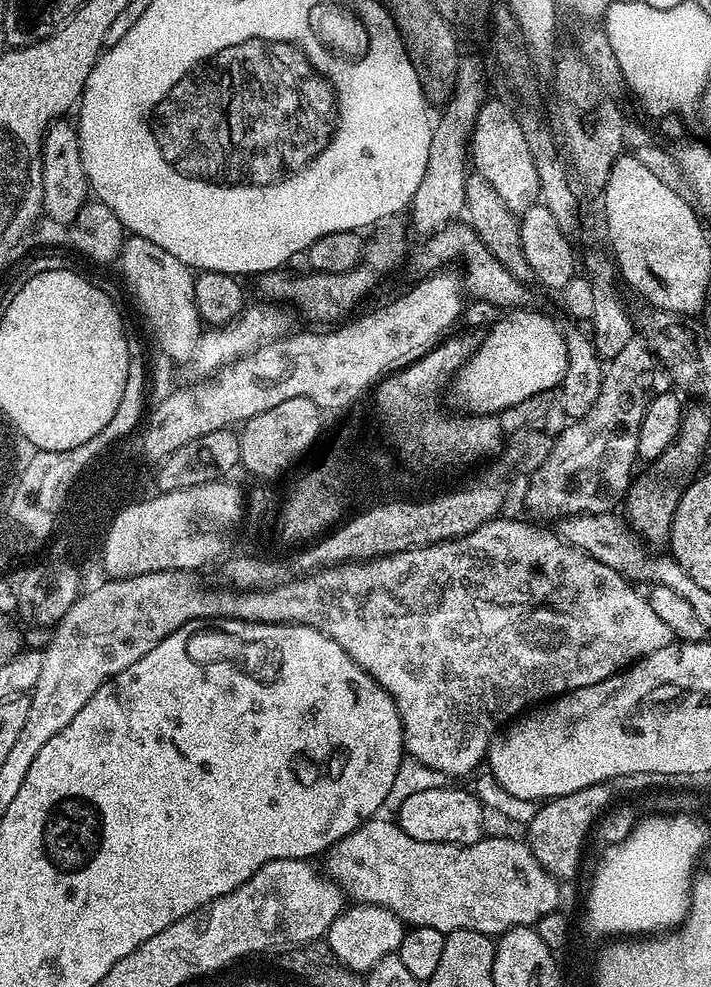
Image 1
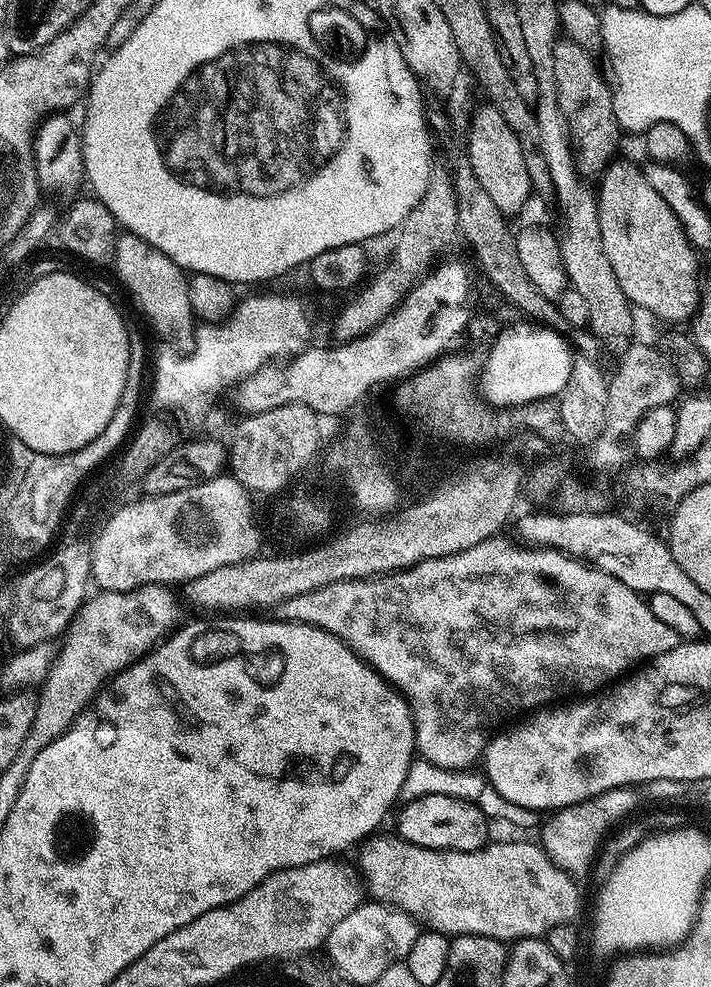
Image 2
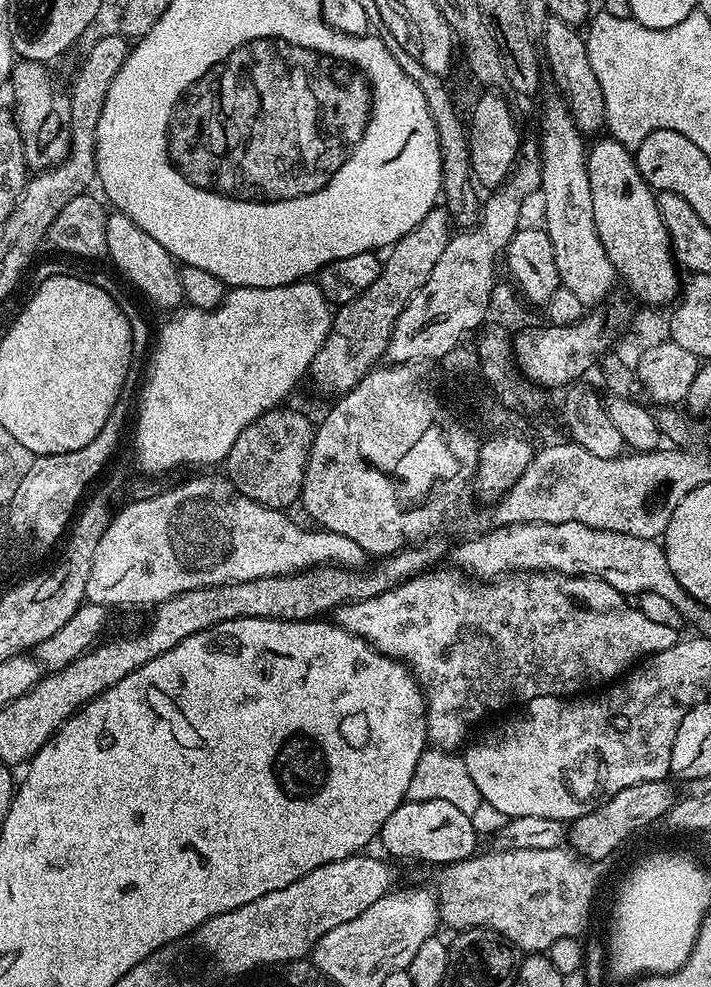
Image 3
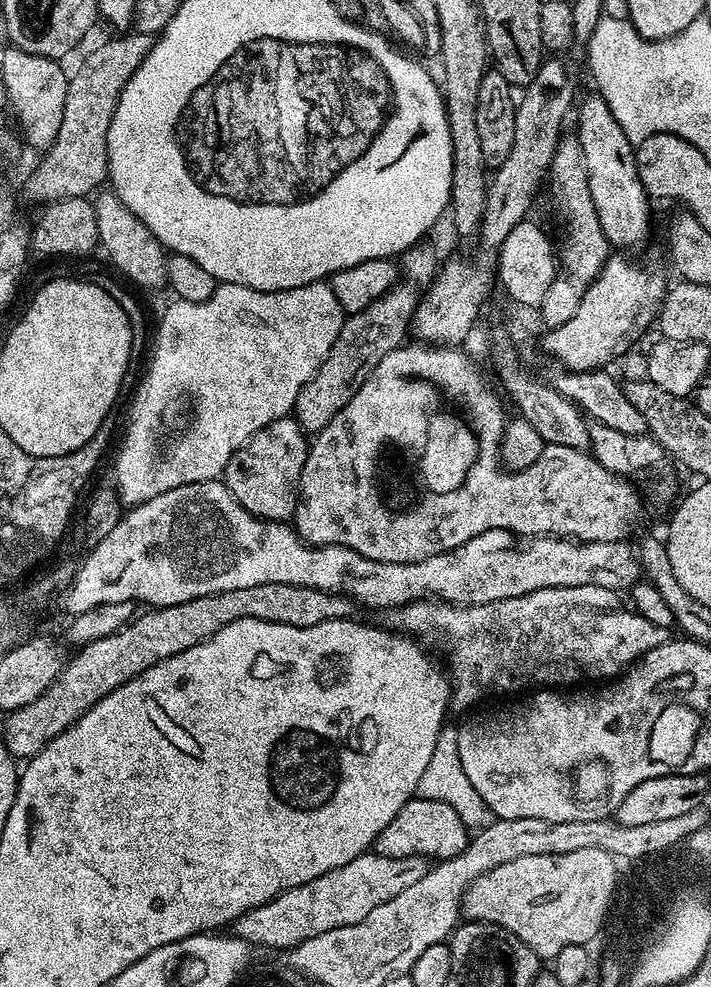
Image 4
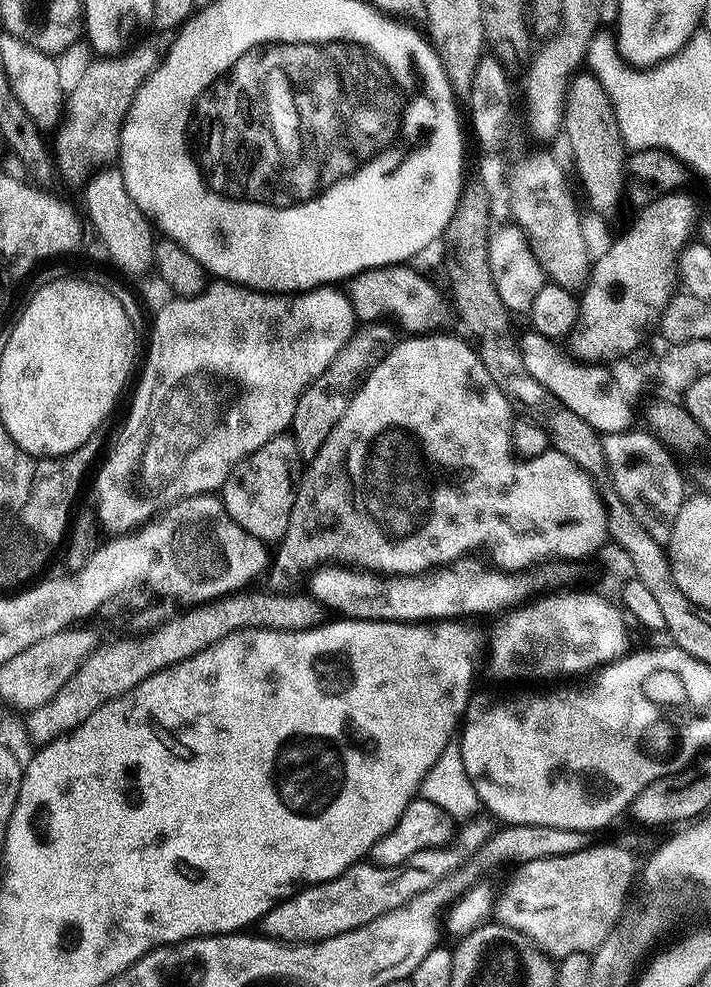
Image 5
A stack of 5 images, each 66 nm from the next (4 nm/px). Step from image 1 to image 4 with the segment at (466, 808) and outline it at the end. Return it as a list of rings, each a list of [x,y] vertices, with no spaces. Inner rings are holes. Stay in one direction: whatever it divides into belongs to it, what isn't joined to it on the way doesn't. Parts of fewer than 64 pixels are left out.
[[[413,798],[394,814],[394,822],[378,834],[374,845],[374,851],[378,856],[386,858],[410,858],[411,856],[422,856],[431,858],[433,861],[449,860],[462,850],[466,850],[470,843],[469,825],[458,818],[458,810],[454,806],[446,806],[446,802],[434,802],[433,800],[422,800]]]

